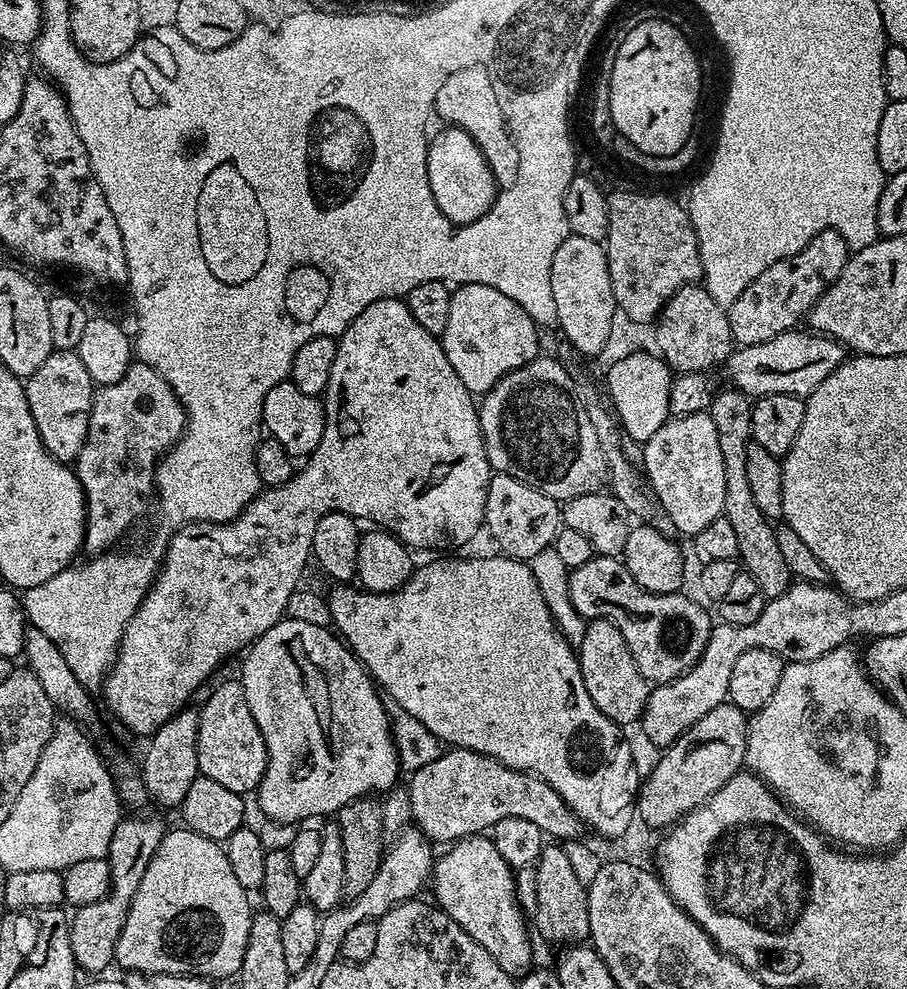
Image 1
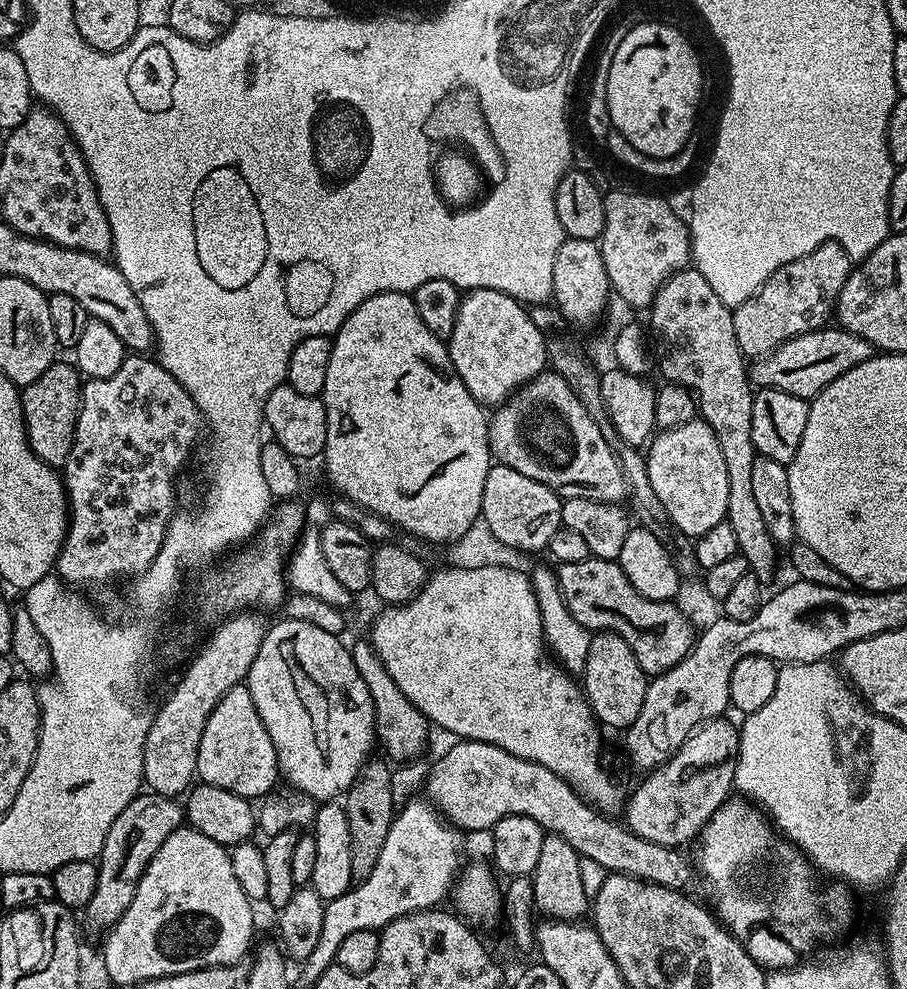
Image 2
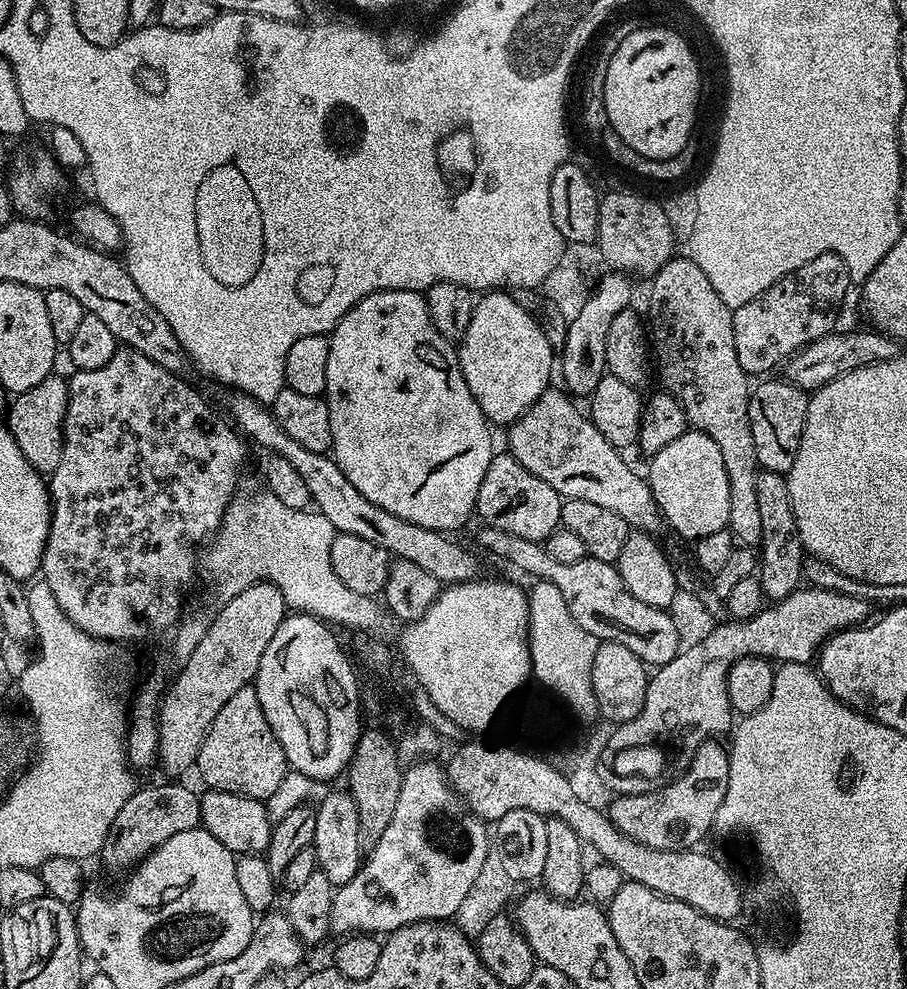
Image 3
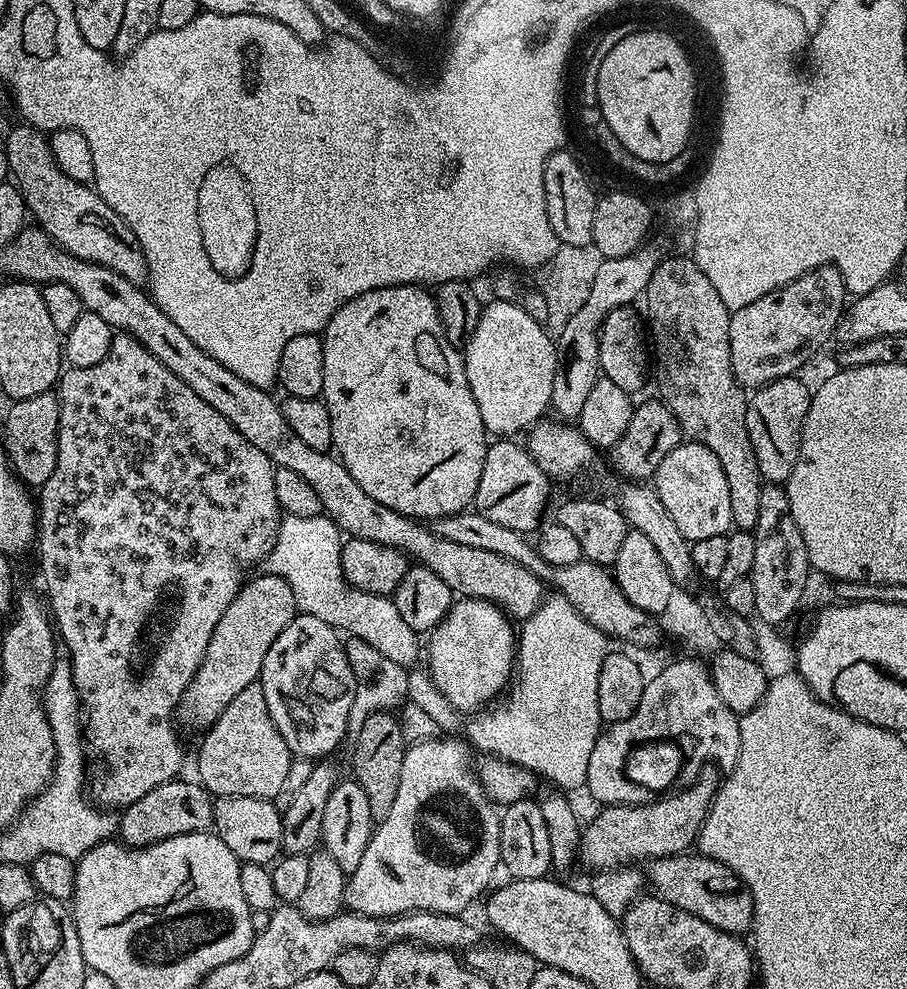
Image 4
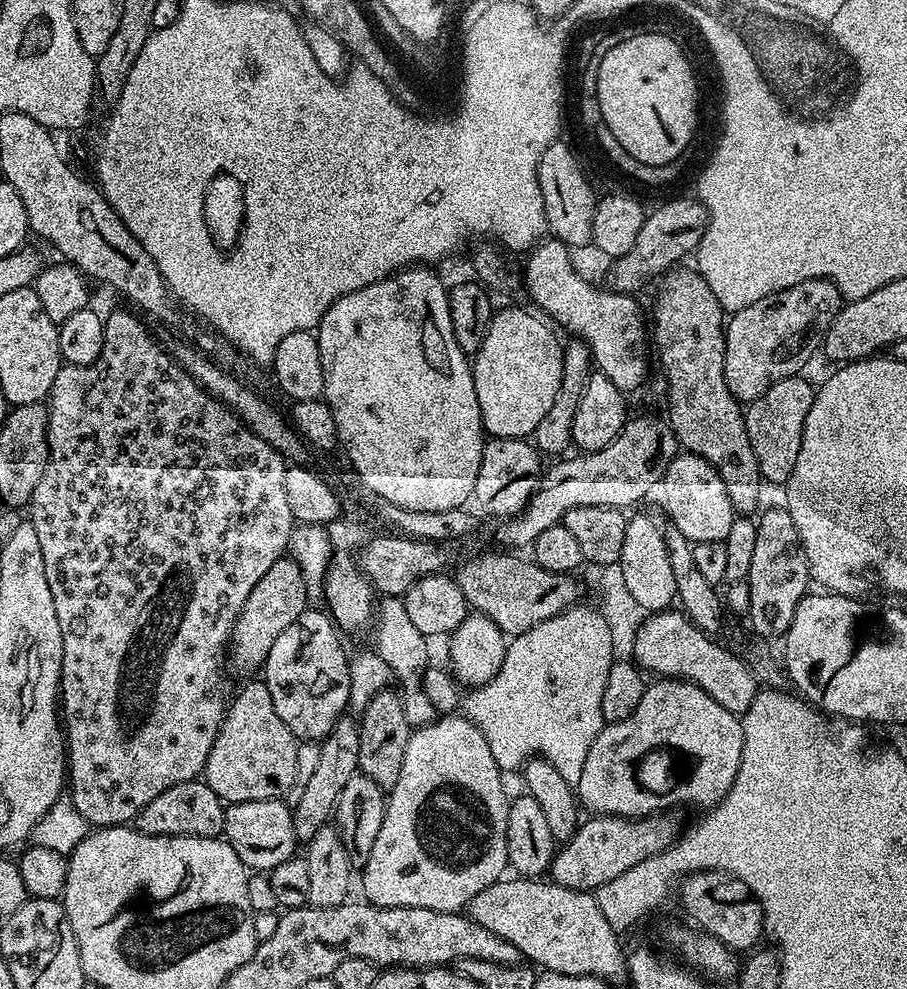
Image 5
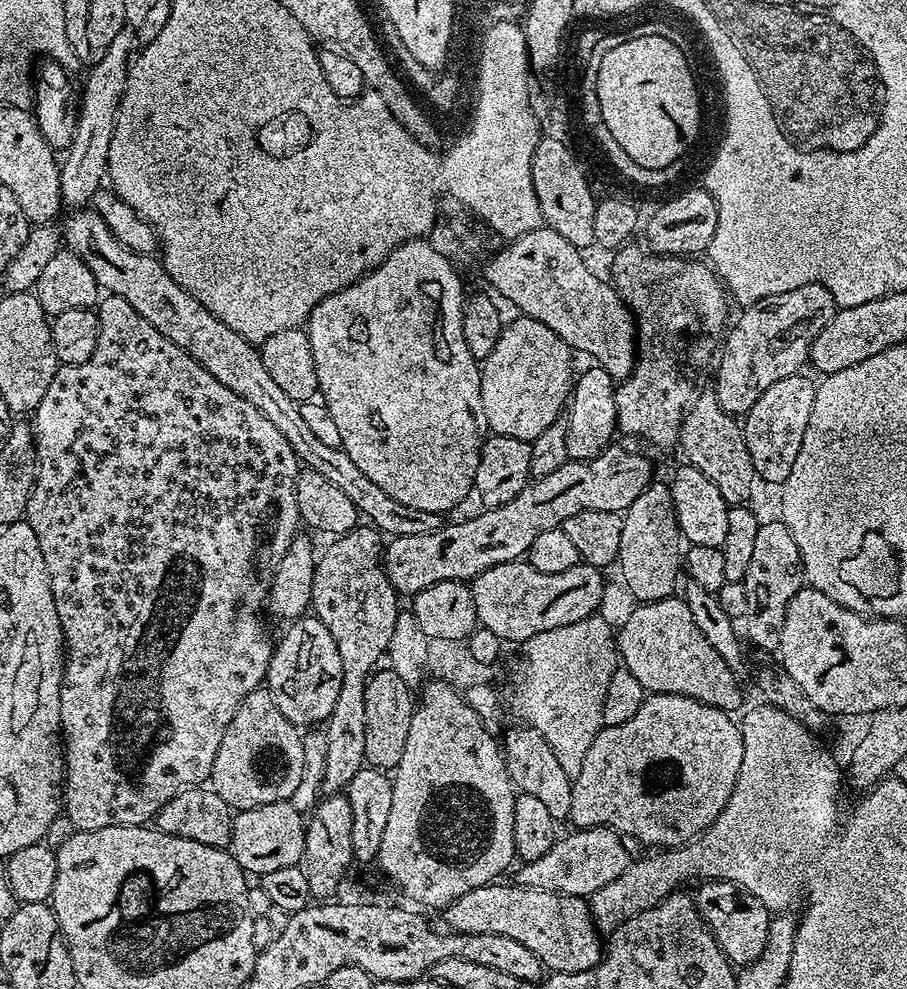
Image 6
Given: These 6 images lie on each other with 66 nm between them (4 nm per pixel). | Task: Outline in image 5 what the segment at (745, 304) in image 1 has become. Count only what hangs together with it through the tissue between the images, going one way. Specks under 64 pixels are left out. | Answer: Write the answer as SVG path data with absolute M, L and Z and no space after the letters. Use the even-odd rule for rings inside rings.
M823 279L798 282L731 313L724 329L724 377L730 394L738 401L751 402L766 394L774 382L803 373L841 307L838 286Z

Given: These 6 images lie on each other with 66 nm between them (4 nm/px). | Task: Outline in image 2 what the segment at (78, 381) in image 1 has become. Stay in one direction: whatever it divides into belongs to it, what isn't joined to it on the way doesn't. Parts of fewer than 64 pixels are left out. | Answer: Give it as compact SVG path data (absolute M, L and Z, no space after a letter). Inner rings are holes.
M52 363L46 374L41 374L39 378L34 378L34 382L23 385L20 394L30 446L38 459L57 470L63 469L72 449L82 387L82 377L75 367L71 363L60 363Z

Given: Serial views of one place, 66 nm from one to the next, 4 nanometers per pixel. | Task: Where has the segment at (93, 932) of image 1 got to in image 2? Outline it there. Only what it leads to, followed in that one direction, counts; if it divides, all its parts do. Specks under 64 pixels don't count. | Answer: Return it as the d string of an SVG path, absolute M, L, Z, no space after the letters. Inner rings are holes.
M144 792L136 796L114 820L106 834L103 848L98 857L98 882L90 902L83 909L82 915L88 919L92 928L107 930L113 928L126 914L130 902L134 902L136 884L142 878L146 866L154 854L161 848L162 842L176 832L184 822L183 805L171 796ZM180 804L180 805L179 805Z

